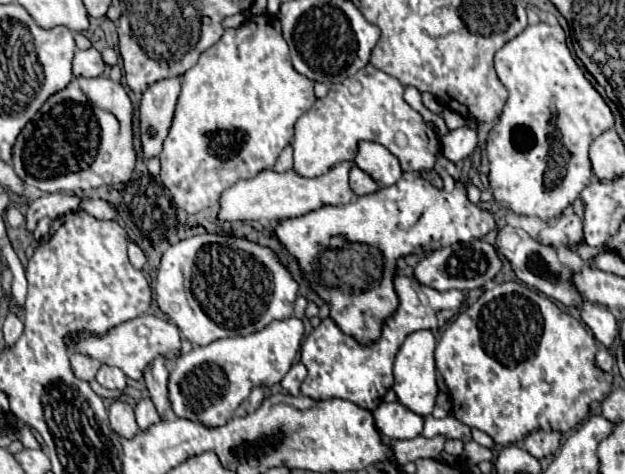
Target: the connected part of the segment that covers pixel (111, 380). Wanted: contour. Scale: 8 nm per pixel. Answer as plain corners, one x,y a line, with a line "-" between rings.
101,364
95,380
103,388
109,388
109,390
125,390
125,386
127,386
127,376
119,368
107,366
107,364

